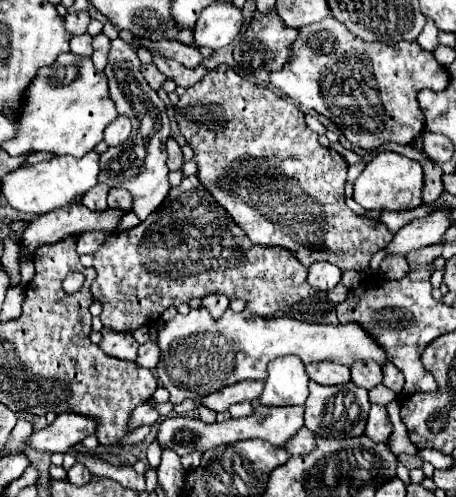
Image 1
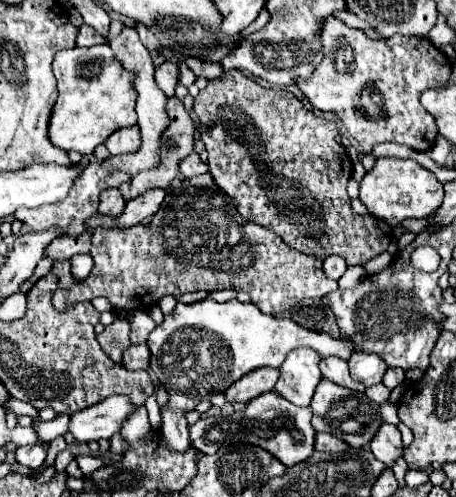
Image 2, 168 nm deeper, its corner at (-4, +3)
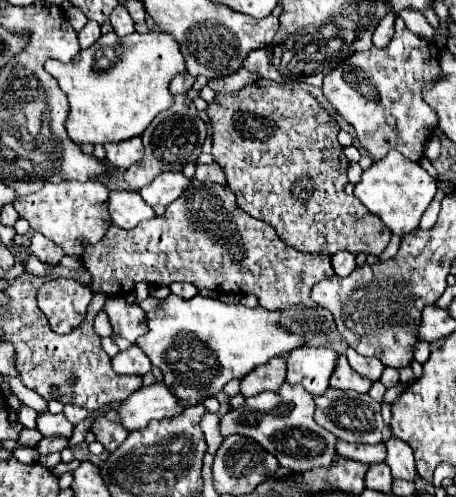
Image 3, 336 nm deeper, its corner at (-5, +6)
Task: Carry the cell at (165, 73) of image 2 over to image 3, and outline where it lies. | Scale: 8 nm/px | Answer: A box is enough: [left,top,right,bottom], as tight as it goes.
[169,72,193,94]

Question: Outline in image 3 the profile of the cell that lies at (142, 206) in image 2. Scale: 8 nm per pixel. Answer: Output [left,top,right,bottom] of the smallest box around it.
[139,172,191,206]

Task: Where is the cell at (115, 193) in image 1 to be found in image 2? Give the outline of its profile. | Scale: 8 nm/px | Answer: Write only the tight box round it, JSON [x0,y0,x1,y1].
[120,97,196,199]

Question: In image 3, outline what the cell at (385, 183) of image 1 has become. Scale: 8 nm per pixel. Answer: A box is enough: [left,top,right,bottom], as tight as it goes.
[355,152,437,236]

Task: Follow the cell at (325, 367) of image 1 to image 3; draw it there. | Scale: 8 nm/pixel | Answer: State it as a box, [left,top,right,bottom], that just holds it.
[331,356,371,392]

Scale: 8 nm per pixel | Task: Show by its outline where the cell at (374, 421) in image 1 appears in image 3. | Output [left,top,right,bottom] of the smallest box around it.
[383,436,417,480]

